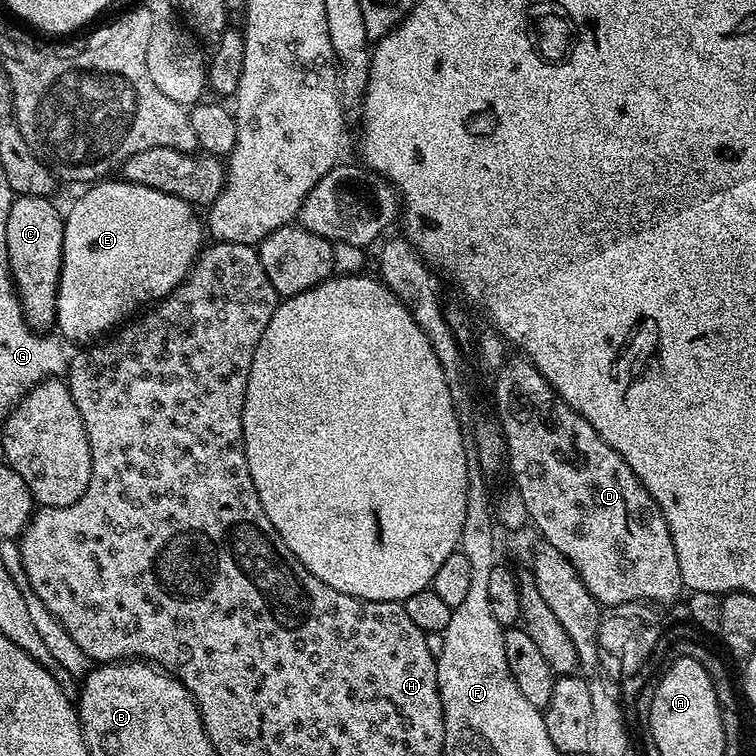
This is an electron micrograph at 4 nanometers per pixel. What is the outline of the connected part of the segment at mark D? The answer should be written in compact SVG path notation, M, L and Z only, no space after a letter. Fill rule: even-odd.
M516 354L513 360L512 357L505 359L504 363L499 365L494 379L496 379L497 408L494 416L499 421L500 428L504 434L504 442L507 448L506 468L507 471L512 471L512 480L516 483L513 484L515 491L520 493L522 502L528 511L529 521L576 568L595 600L599 601L601 605L611 606L614 604L631 604L633 602L655 602L657 605L660 605L668 604L671 600L678 599L680 592L683 593L685 591L685 586L684 579L681 578L678 570L678 554L674 554L674 542L670 538L668 523L662 514L662 510L654 502L654 498L641 486L640 479L634 474L634 470L630 470L630 466L626 466L626 462L613 448L606 446L606 442L602 442L602 438L594 430L594 426L590 426L590 422L586 422L586 418L579 416L552 389L550 382L546 382L543 374L523 355Z

